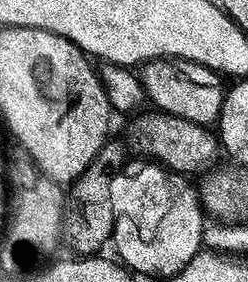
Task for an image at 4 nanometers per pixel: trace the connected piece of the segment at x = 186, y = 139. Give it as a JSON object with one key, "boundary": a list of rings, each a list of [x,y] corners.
{"boundary":[[[154,110],[151,113],[151,116],[138,114],[131,119],[135,119],[130,124],[130,138],[128,137],[131,153],[139,152],[144,156],[142,158],[149,158],[155,164],[183,174],[202,174],[219,163],[219,137],[207,125],[188,122],[188,118],[173,116],[161,110]]]}

